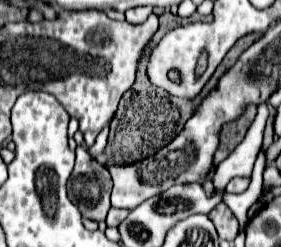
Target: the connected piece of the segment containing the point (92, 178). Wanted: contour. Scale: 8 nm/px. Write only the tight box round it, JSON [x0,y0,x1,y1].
[67,146,111,222]

